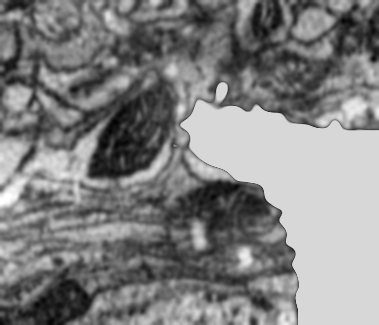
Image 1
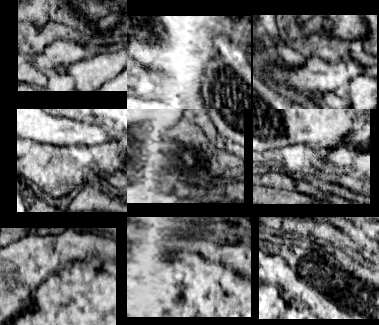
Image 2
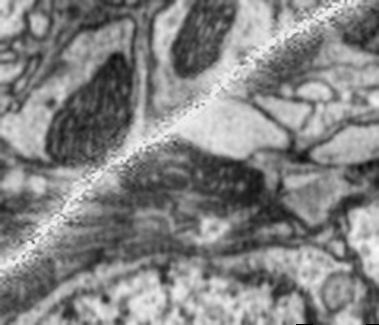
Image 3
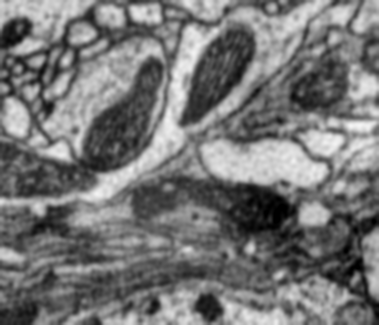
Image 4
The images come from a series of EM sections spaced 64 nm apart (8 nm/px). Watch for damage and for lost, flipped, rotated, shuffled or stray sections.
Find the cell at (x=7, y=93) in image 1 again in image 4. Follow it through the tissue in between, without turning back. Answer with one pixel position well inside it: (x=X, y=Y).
(x=16, y=118)

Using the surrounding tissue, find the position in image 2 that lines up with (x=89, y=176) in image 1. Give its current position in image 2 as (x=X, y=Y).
(x=284, y=136)

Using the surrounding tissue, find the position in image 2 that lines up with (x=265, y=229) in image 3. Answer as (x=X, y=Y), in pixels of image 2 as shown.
(x=104, y=205)

